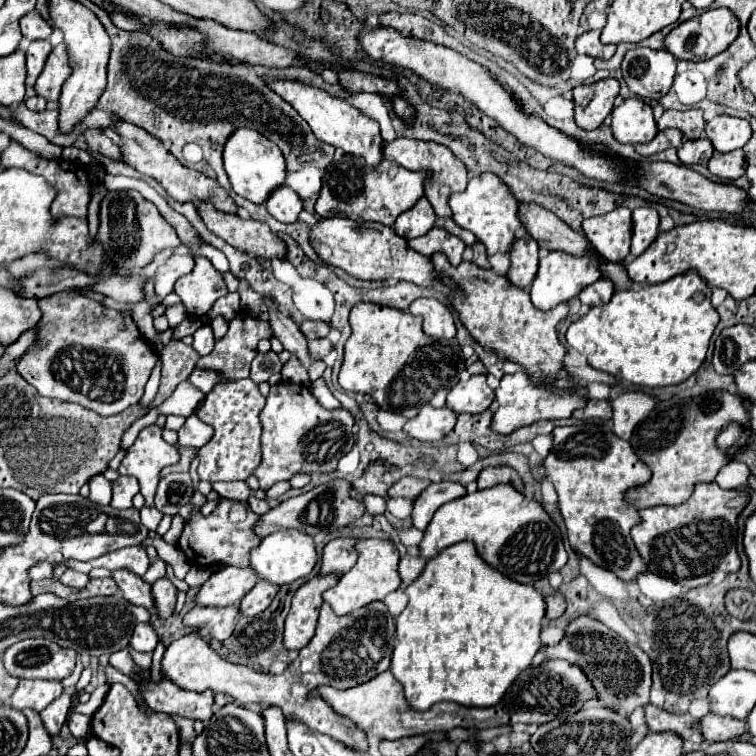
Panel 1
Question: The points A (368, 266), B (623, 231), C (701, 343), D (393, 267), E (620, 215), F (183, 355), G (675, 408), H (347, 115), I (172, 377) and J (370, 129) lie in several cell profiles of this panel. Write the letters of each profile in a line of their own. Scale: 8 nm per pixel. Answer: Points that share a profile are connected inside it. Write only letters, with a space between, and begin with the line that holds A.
A D
B E
C
F I
G
H J

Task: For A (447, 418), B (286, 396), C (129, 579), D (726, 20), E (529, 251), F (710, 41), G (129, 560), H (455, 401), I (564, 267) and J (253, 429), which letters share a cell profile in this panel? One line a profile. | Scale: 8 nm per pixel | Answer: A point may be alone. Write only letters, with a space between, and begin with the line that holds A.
A
B
C
D F
E
G
H
I
J

